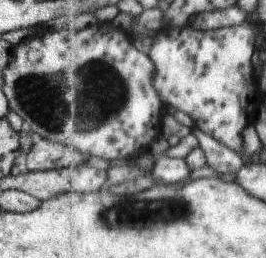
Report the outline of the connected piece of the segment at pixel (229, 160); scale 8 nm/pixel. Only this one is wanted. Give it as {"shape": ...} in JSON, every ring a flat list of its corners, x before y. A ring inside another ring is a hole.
{"shape":[[197,125,192,127,192,133,197,136,197,139,200,139,200,146,205,152,208,165,218,173,225,173,225,175,227,173,237,174,245,165,245,161,243,161,243,157,238,151,223,145,211,134,200,130]]}

